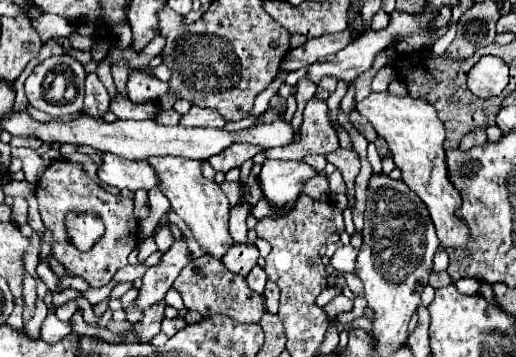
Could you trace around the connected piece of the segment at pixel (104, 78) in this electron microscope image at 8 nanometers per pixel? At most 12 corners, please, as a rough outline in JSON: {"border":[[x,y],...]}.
{"border":[[101,62],[97,76],[105,84],[111,100],[117,96],[117,88],[111,76],[111,66]]}

